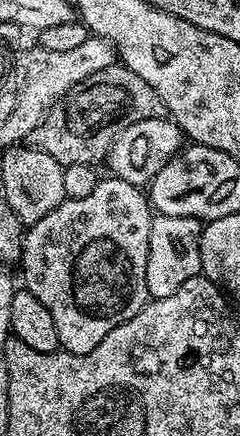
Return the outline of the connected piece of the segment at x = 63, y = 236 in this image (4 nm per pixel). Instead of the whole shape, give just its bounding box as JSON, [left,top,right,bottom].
[18,175,154,356]

